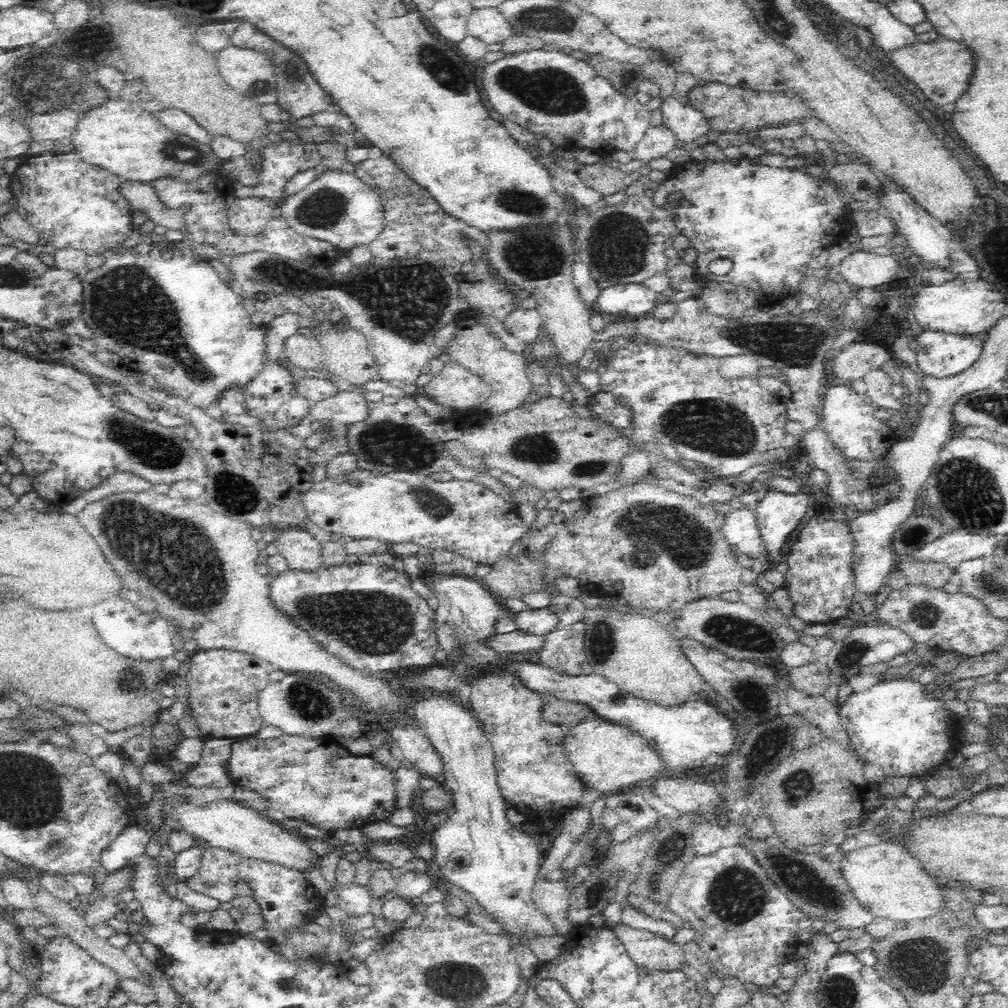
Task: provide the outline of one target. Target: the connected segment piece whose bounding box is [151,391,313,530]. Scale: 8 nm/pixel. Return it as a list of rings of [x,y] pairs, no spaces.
[[[157,391],[151,398],[160,408],[182,416],[186,423],[198,430],[202,442],[197,451],[205,464],[202,482],[208,507],[260,529],[277,526],[280,530],[298,527],[304,522],[307,514],[301,498],[313,466],[307,459],[299,458],[296,451],[278,444],[274,432],[264,432],[258,426],[221,423],[206,415],[202,408],[162,391]]]

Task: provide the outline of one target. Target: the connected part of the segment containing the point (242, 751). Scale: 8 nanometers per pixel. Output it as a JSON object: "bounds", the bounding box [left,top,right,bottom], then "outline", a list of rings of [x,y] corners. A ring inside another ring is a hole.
{"bounds":[228,732,397,837],"outline":[[[284,732],[280,737],[272,739],[248,736],[232,744],[230,756],[228,769],[233,784],[258,792],[268,799],[269,808],[280,810],[289,819],[316,826],[328,837],[338,830],[360,828],[367,822],[389,819],[397,808],[393,771],[371,755],[353,755],[333,736],[294,736]]]}

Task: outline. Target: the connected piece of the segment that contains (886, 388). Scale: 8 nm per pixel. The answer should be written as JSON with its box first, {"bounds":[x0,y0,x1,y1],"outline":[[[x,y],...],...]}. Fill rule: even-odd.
{"bounds":[863,367,903,411],"outline":[[[872,367],[863,377],[867,387],[867,395],[875,402],[877,408],[894,409],[901,411],[903,403],[891,400],[891,387],[895,384],[893,377],[886,369]]]}

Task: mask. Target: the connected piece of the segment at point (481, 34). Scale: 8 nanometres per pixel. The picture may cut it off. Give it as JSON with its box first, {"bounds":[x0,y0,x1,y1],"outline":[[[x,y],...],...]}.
{"bounds":[467,7,512,44],"outline":[[[498,7],[476,8],[468,17],[467,34],[488,44],[503,43],[512,33],[512,23]]]}

